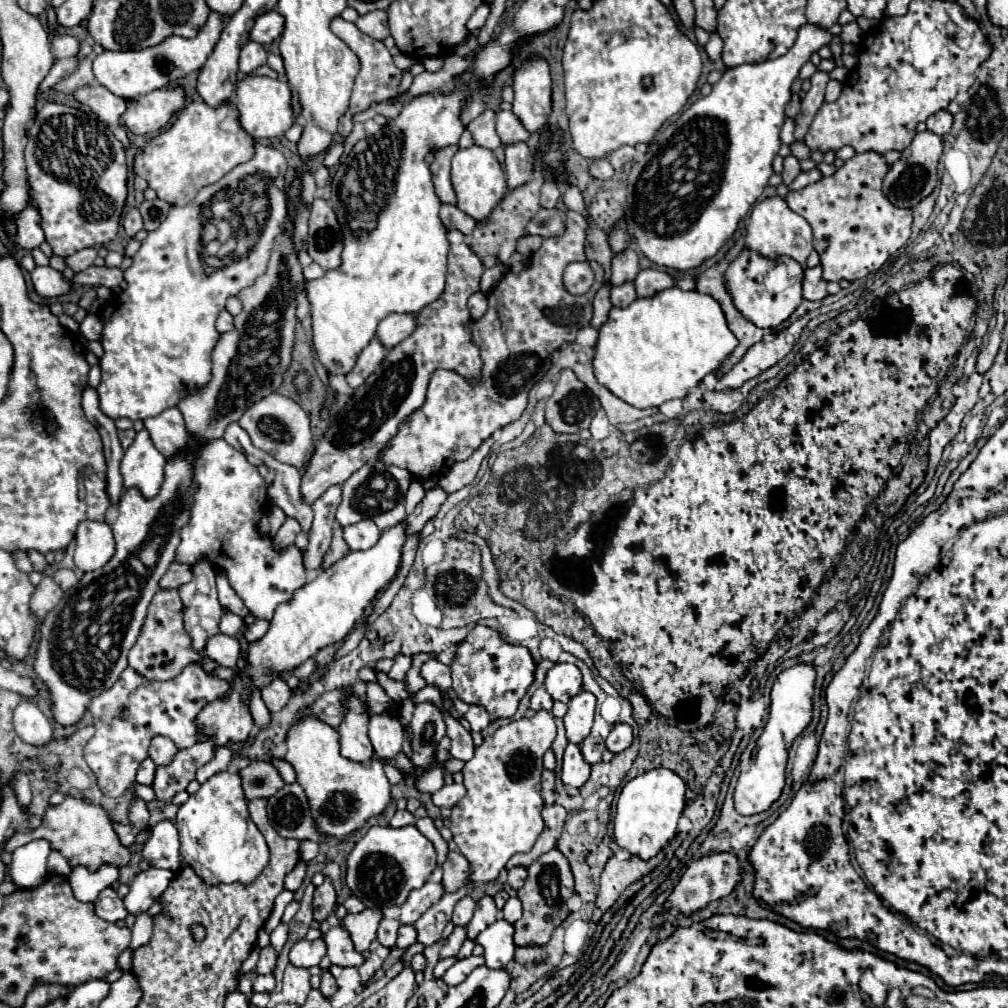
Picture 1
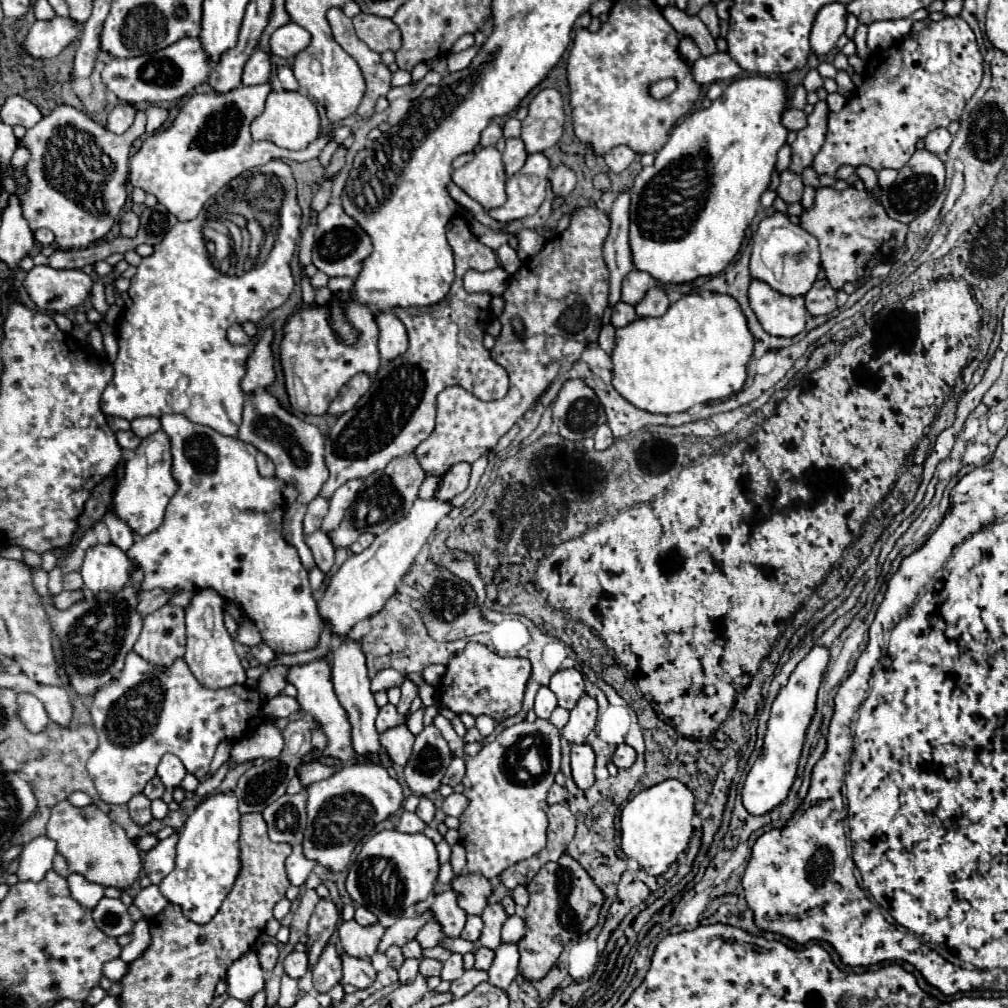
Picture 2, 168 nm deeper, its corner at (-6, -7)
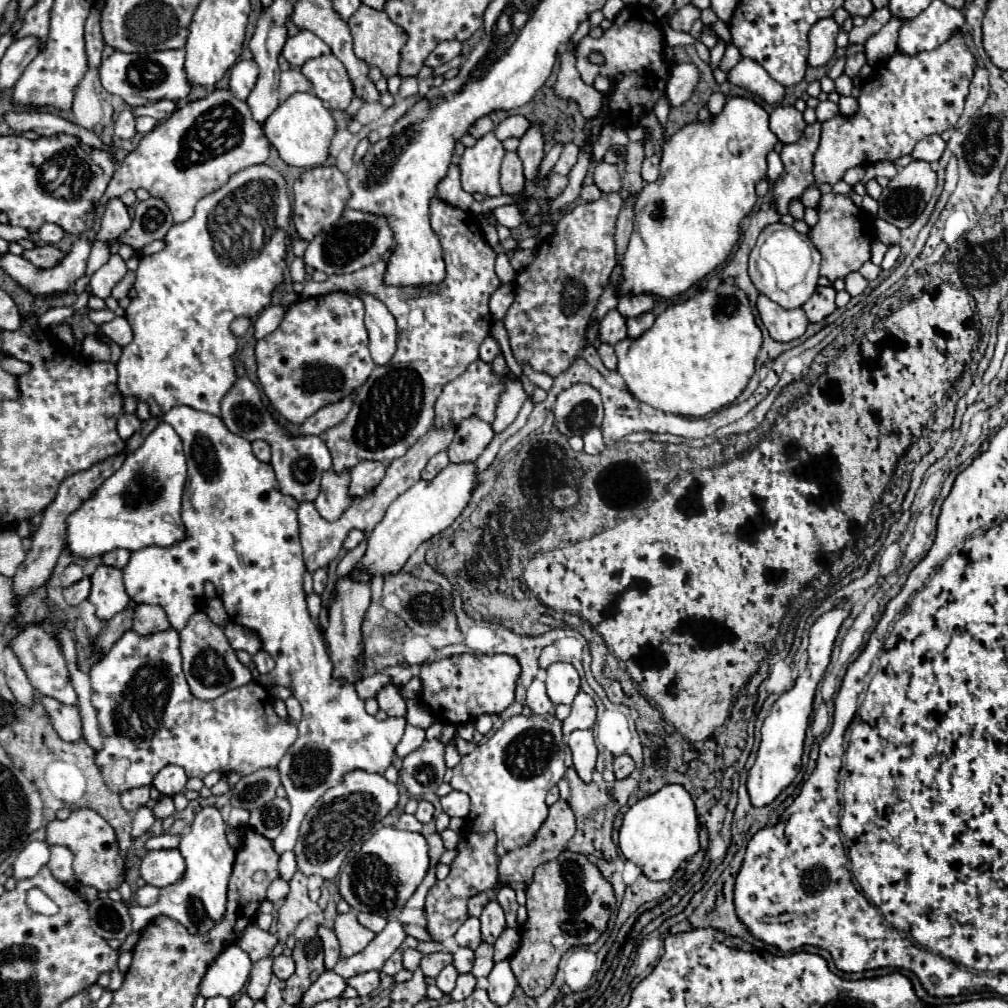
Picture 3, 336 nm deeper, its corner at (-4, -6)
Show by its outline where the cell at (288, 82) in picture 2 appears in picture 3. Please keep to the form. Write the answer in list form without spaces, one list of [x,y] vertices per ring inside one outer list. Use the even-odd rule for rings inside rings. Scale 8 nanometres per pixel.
[[[297,68],[285,70],[281,72],[281,84],[279,84],[279,94],[281,94],[281,102],[287,100],[291,94],[295,92],[309,92],[311,84],[307,82],[307,78],[303,78],[303,74]]]

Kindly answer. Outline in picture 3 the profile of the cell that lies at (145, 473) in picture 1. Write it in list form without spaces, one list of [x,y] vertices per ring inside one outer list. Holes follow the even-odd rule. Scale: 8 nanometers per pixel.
[[[161,422],[141,448],[127,456],[123,466],[101,484],[93,498],[67,518],[67,548],[79,558],[95,558],[115,548],[139,550],[151,544],[171,546],[179,542],[183,538],[181,496],[185,480],[187,466],[181,438],[169,424]],[[165,514],[173,520],[163,520]]]

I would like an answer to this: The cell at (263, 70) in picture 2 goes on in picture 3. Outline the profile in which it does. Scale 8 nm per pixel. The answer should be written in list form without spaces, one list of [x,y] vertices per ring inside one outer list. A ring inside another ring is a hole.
[[[241,60],[233,66],[231,70],[231,92],[237,96],[237,98],[243,98],[247,100],[249,92],[253,90],[255,82],[257,82],[257,74],[259,74],[259,68],[253,60]]]

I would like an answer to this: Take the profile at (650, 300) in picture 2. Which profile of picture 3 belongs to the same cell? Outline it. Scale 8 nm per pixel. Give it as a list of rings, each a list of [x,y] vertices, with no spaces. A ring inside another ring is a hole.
[[[647,312],[647,314],[641,314],[637,318],[629,318],[627,320],[627,328],[629,328],[629,338],[637,338],[639,334],[643,334],[647,328],[653,326],[653,320],[655,320],[655,314],[653,312]]]

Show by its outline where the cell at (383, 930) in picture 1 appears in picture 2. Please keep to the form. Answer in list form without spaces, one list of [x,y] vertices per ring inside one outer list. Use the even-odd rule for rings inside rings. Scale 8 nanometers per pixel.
[[[393,945],[393,947],[389,947],[385,955],[387,955],[387,959],[389,959],[389,963],[391,963],[391,967],[393,967],[393,969],[399,969],[399,967],[403,965],[403,961],[405,961],[405,957],[403,957],[401,949],[399,949],[399,947],[395,947],[395,945]]]

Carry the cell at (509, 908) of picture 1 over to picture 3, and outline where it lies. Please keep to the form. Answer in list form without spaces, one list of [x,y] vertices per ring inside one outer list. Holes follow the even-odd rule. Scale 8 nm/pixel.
[[[505,928],[501,932],[501,936],[497,938],[497,942],[493,944],[495,946],[495,962],[503,960],[503,958],[511,958],[515,954],[515,950],[519,948],[519,942],[521,942],[521,934],[517,928]]]

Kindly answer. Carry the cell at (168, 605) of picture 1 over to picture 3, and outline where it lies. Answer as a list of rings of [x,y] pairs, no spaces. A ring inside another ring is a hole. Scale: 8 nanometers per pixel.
[[[139,604],[135,608],[135,618],[133,618],[133,630],[139,636],[151,636],[155,632],[165,632],[171,630],[169,618],[161,606],[149,606],[149,604]]]

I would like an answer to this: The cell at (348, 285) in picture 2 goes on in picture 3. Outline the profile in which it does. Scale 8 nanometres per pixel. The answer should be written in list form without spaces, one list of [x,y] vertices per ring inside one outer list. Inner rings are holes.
[[[433,198],[431,200],[431,226],[435,234],[441,240],[443,252],[445,252],[445,264],[447,264],[447,276],[439,286],[429,286],[429,288],[393,288],[393,286],[383,286],[383,270],[385,270],[385,260],[379,260],[367,268],[361,268],[351,274],[343,276],[329,276],[325,282],[305,282],[305,288],[301,296],[323,296],[335,290],[343,290],[347,294],[359,296],[359,294],[371,294],[377,300],[381,300],[389,312],[397,320],[397,330],[399,330],[399,340],[397,340],[397,352],[391,358],[391,364],[377,366],[367,382],[355,392],[355,404],[349,412],[349,416],[327,430],[327,448],[333,458],[333,472],[341,474],[343,470],[351,470],[363,460],[373,460],[373,462],[389,462],[395,458],[401,458],[423,434],[427,434],[429,426],[433,426],[433,404],[437,400],[439,386],[445,386],[447,382],[455,380],[459,374],[467,370],[475,358],[479,358],[479,346],[491,332],[491,314],[489,314],[489,296],[501,286],[493,264],[497,254],[493,248],[487,244],[481,226],[477,218],[469,216],[465,210],[459,210],[455,206],[447,206],[447,202]]]

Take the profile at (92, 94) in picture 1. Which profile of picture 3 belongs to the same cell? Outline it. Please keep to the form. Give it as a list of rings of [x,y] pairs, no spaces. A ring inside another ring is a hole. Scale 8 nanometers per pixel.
[[[123,110],[115,120],[115,136],[117,138],[133,138],[135,136],[135,116],[131,110]]]

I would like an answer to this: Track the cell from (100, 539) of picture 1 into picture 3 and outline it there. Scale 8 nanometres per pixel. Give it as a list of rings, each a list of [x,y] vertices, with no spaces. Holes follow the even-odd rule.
[[[101,564],[95,568],[89,580],[91,580],[89,602],[97,606],[99,620],[111,620],[119,610],[123,610],[131,602],[131,598],[123,588],[123,572],[119,568]]]

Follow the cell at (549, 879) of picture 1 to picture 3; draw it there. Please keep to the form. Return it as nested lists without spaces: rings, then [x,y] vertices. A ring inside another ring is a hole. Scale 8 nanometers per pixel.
[[[563,850],[557,860],[547,862],[535,870],[535,878],[531,886],[527,888],[527,922],[521,926],[521,946],[511,956],[511,970],[519,982],[519,986],[525,990],[527,996],[541,996],[545,988],[553,982],[557,964],[561,956],[571,946],[587,946],[593,944],[601,932],[607,928],[611,910],[615,908],[615,896],[611,884],[601,876],[595,864],[591,864],[585,856]]]

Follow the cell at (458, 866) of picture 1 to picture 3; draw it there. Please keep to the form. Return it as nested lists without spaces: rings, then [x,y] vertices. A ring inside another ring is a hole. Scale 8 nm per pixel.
[[[479,892],[479,894],[471,896],[471,898],[469,898],[469,904],[467,904],[469,916],[479,916],[481,910],[483,910],[483,906],[485,906],[487,902],[489,902],[489,894],[487,894],[487,892]]]

